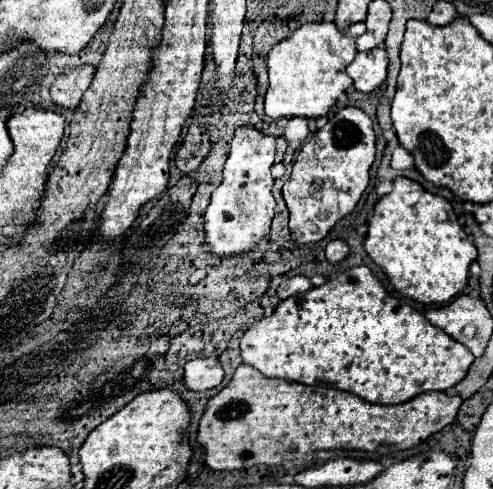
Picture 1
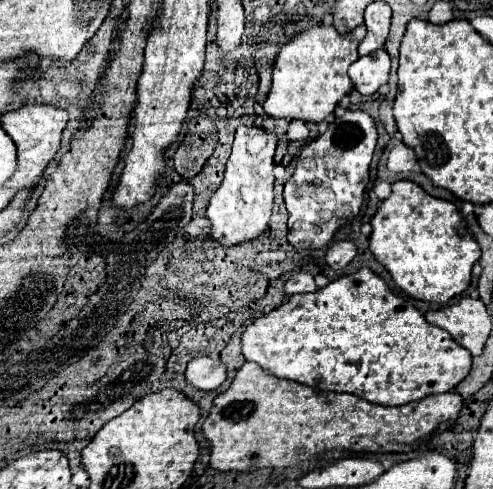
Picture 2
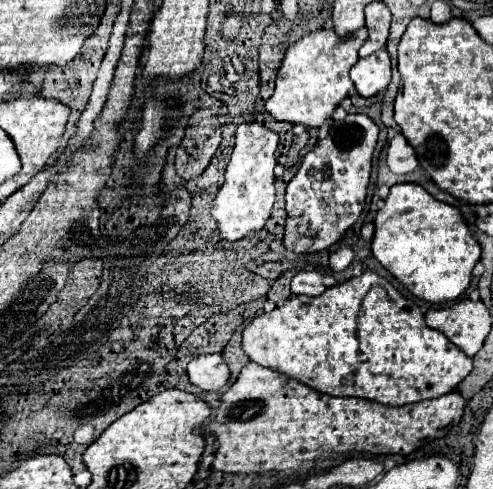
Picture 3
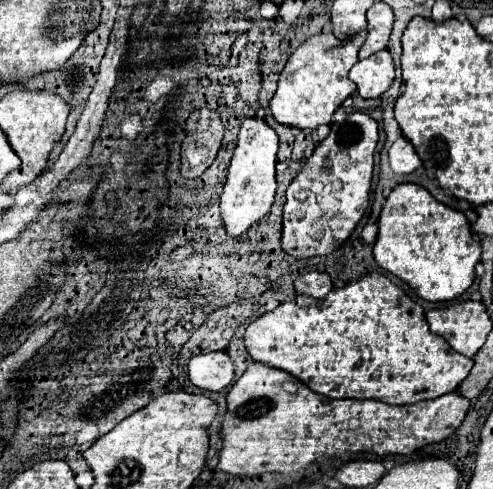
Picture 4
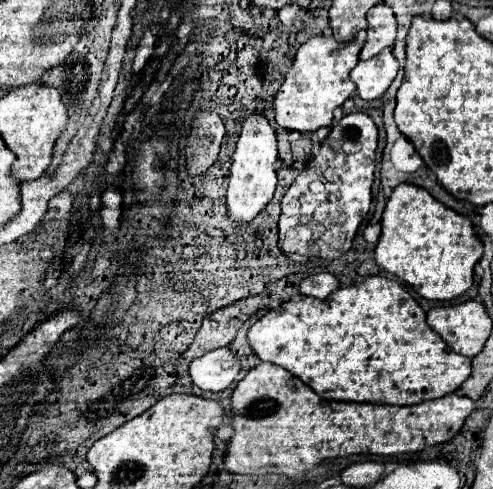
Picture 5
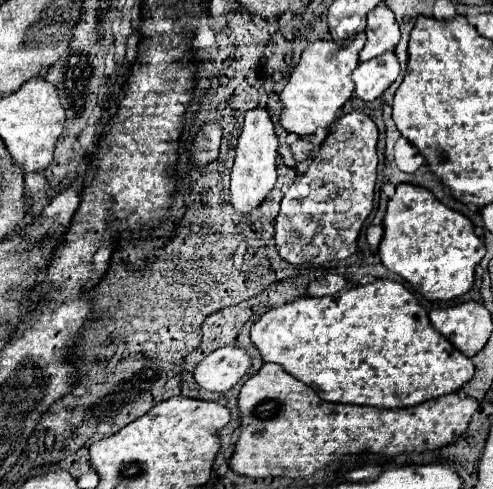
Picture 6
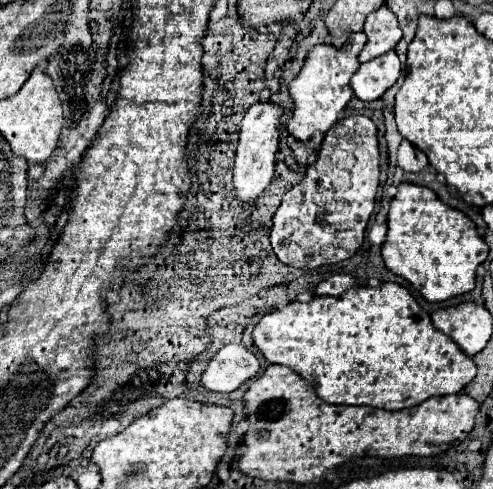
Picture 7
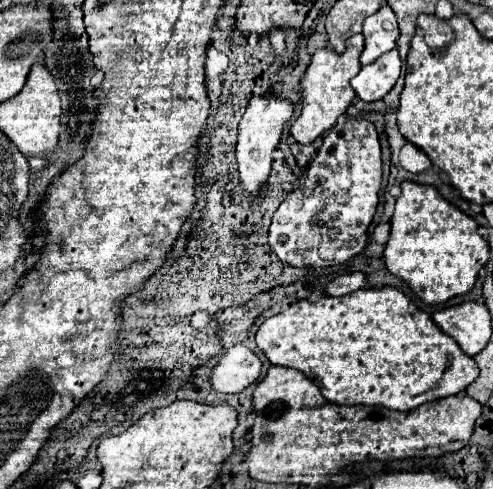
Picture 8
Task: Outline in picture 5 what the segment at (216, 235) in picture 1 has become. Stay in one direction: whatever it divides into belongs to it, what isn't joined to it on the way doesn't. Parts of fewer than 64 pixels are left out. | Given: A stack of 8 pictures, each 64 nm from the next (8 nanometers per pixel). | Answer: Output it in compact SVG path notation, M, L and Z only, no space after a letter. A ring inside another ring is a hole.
M250 114L242 122L242 132L236 142L234 150L234 166L230 170L230 182L226 190L226 208L228 218L234 224L248 224L252 222L272 200L276 190L276 164L278 160L278 146L276 146L276 132L268 124L262 114Z

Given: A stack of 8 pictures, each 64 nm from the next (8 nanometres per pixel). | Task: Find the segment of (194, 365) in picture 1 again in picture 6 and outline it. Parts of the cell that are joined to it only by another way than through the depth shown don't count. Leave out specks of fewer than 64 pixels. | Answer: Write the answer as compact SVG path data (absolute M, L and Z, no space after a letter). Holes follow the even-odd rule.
M224 346L204 356L194 368L194 380L210 392L226 392L248 372L250 362L252 358L244 350Z

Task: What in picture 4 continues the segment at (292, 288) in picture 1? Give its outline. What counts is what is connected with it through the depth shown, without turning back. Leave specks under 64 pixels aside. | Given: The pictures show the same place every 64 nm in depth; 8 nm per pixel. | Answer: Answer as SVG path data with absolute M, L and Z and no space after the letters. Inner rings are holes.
M308 272L308 274L302 274L296 278L294 290L296 290L296 294L324 298L332 290L332 282L326 272Z

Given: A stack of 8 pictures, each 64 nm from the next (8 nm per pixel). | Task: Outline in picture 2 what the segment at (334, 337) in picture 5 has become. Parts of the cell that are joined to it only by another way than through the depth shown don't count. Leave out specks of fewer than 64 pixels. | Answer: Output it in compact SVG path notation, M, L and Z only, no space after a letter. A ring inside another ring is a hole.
M370 268L344 274L312 294L290 296L288 302L254 320L242 334L242 354L248 362L256 362L278 378L320 390L356 394L380 406L402 406L430 394L450 392L468 376L472 366L472 354L464 346L442 328L428 324L412 304L396 296Z

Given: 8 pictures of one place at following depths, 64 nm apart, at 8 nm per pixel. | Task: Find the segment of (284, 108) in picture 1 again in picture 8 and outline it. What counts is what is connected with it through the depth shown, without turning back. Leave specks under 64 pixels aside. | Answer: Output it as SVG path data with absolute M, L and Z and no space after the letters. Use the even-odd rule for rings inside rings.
M356 34L346 42L346 50L342 54L338 54L332 48L320 48L314 52L298 86L298 94L302 96L302 112L290 126L290 134L294 136L296 142L310 144L320 134L330 130L336 124L338 116L346 112L352 98L356 96L356 92L350 88L350 78L360 72L362 64L358 58L362 54L362 48L364 48L364 36Z

